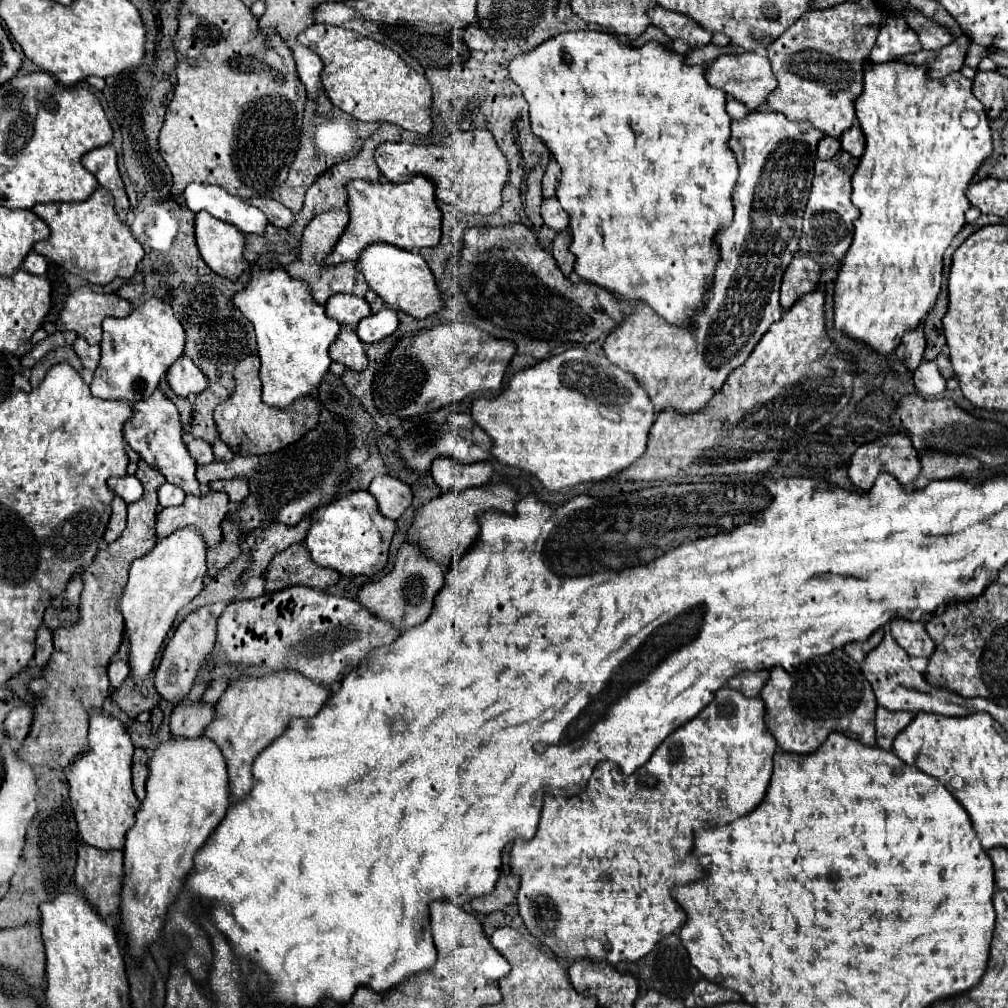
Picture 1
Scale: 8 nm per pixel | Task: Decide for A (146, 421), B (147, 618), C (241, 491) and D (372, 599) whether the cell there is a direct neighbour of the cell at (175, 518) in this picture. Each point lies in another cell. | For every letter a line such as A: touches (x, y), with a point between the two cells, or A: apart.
A: touches (196, 495)
B: touches (183, 528)
C: touches (222, 492)
D: apart

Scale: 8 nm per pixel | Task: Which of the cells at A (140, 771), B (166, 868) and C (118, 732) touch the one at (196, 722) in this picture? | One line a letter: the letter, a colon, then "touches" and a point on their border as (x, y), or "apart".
A: apart
B: touches (186, 737)
C: apart

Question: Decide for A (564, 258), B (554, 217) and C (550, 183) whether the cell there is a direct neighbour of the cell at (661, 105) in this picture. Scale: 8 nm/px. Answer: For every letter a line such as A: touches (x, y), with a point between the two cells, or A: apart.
A: touches (569, 248)
B: touches (563, 209)
C: touches (560, 172)

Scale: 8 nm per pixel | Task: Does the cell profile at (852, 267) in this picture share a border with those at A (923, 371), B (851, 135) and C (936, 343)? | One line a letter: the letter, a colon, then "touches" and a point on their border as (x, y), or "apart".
A: apart
B: touches (864, 138)
C: touches (929, 314)

